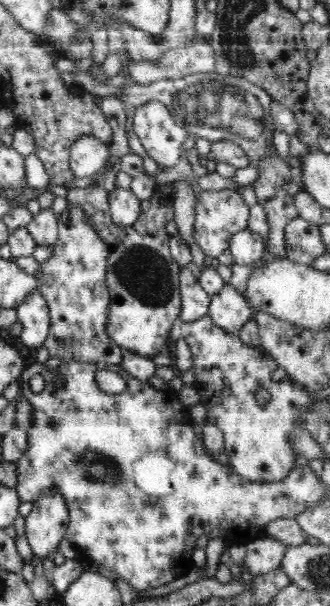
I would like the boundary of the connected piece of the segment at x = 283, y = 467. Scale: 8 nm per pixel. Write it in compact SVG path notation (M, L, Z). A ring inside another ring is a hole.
M208 315L183 321L181 334L191 351L191 369L200 404L206 408L208 421L213 421L223 432L223 453L230 460L229 466L248 482L283 481L296 467L298 458L290 442L291 436L302 427L296 419L314 396L306 387L281 374L280 367L261 345L250 347L242 343L239 333L225 333ZM258 389L265 389L272 396L264 407L256 401Z

